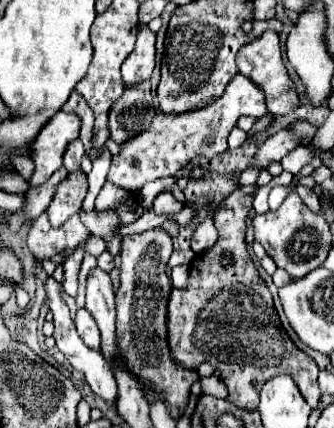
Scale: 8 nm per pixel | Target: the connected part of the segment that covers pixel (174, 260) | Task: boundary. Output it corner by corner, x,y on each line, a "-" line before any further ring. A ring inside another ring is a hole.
190,248
185,251
174,251
168,261
168,266
173,268
182,264
190,265
194,257
196,257
196,254

